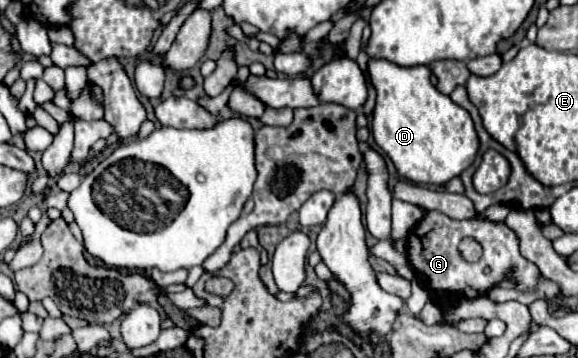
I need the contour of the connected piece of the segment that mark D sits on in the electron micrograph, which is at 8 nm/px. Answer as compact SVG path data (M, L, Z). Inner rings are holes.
M369 59L369 83L377 91L371 135L391 157L399 175L417 185L441 185L467 169L479 149L469 113L431 85L427 65L401 67L385 59Z

